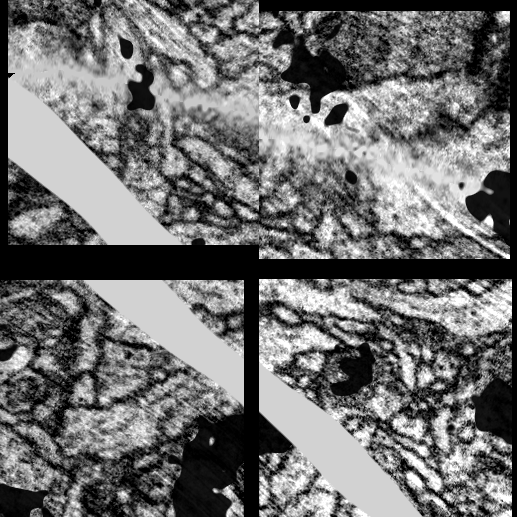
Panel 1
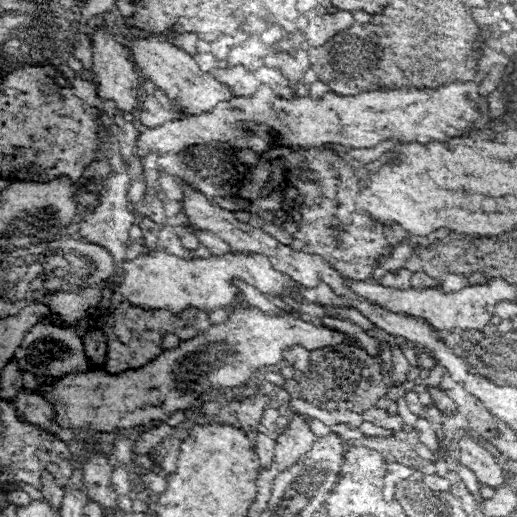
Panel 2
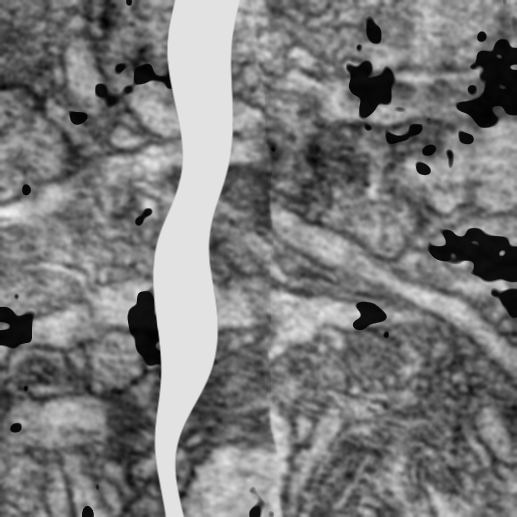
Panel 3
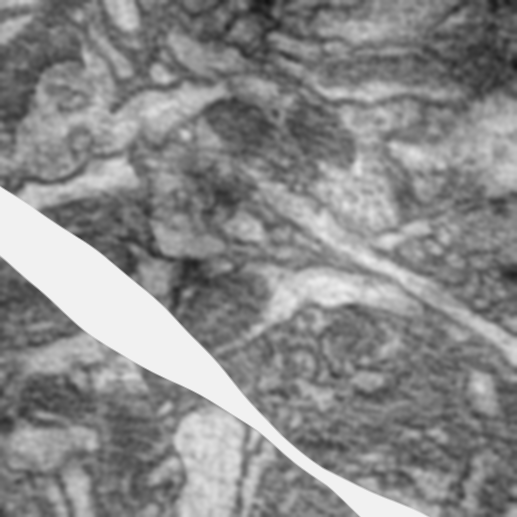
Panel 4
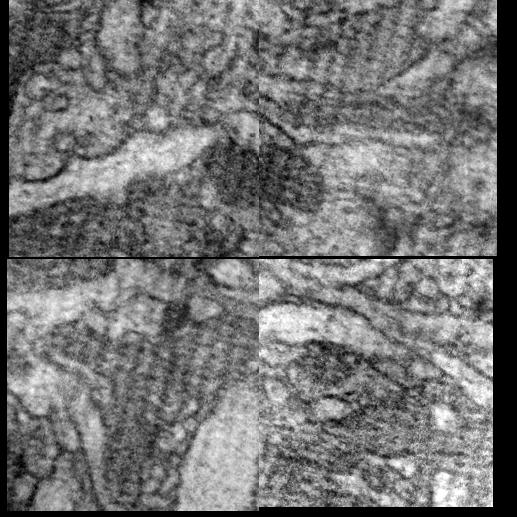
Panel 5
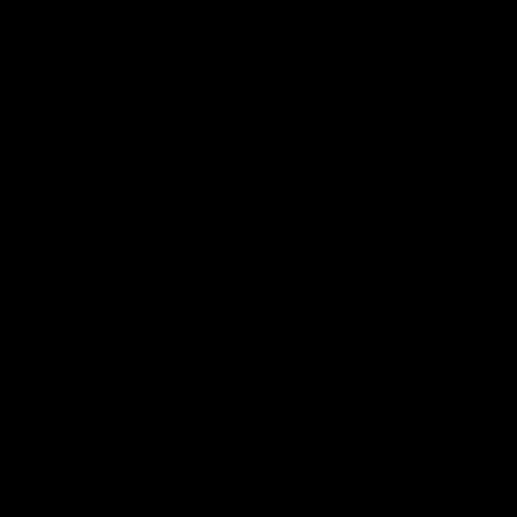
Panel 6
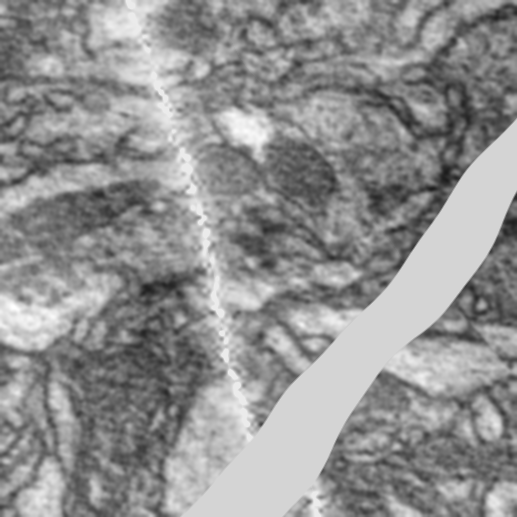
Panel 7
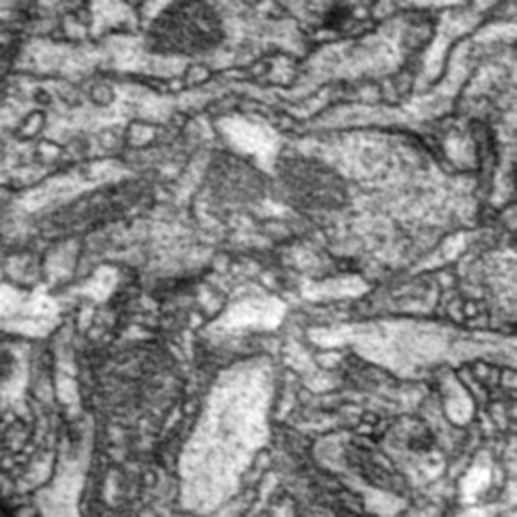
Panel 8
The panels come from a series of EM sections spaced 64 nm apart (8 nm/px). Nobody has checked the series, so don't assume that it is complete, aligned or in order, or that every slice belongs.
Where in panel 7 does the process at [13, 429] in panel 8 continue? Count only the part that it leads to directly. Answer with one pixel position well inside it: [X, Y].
[4, 442]

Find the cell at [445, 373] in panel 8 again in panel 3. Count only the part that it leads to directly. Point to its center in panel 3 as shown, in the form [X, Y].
[489, 422]

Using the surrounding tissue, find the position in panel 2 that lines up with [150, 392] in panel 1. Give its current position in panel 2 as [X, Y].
[161, 358]

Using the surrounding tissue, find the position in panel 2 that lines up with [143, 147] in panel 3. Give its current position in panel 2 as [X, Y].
[168, 125]

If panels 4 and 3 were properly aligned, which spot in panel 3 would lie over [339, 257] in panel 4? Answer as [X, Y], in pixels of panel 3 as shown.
[356, 283]

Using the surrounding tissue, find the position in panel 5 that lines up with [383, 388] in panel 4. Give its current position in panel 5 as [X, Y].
[351, 417]

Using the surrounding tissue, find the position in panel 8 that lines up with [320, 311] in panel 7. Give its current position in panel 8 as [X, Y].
[331, 325]

